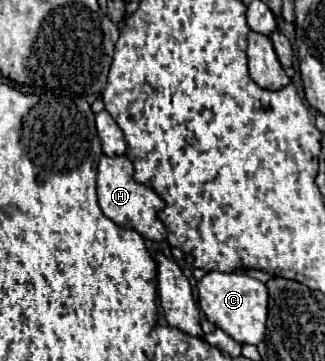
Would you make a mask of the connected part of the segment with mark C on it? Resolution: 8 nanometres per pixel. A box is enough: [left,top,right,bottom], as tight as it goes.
[197,273,267,345]

